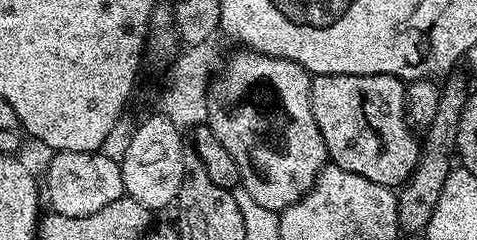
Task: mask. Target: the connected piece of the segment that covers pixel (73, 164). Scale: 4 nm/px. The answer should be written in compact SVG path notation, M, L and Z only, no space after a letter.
M58 151L52 156L49 168L43 175L43 191L56 214L63 217L87 217L87 213L95 213L103 209L103 205L111 205L111 201L119 201L125 195L121 164L116 158L95 151L71 153Z

